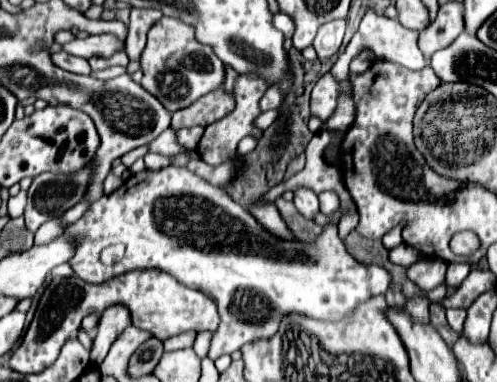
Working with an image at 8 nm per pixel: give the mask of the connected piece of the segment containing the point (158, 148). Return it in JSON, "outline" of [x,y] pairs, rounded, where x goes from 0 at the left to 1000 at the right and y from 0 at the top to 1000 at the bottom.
{"outline":[[[352,338],[328,343],[328,348],[324,348],[316,364],[308,364],[308,374],[300,374],[296,385],[300,385],[300,395],[324,401],[324,406],[352,406],[352,401],[372,395],[372,385],[356,380],[356,369],[352,369]]]}

